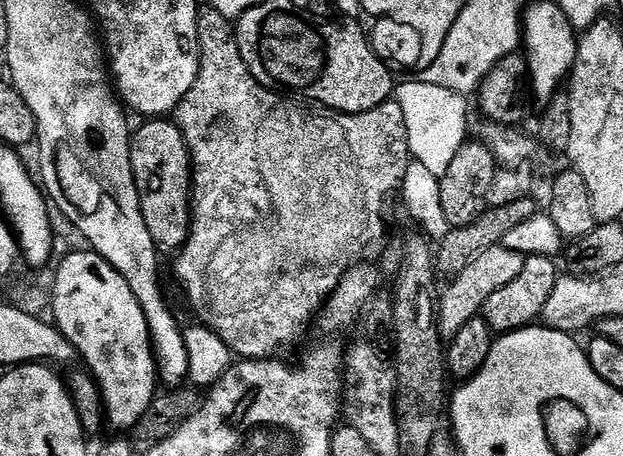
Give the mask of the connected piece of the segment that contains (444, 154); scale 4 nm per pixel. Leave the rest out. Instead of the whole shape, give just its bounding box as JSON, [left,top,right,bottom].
[396,79,468,178]

